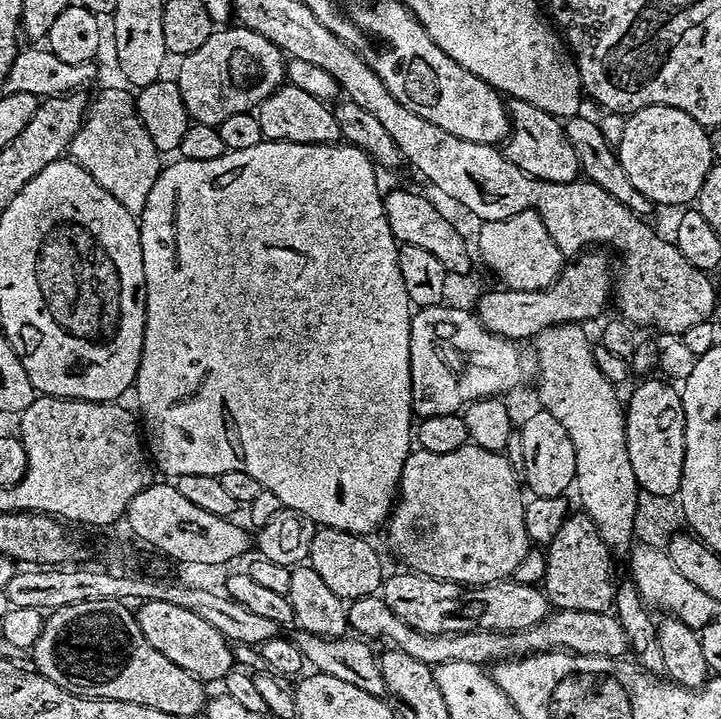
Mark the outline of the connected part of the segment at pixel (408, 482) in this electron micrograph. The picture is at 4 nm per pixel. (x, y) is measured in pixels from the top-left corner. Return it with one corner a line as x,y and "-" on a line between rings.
471,442
463,444
451,454
430,454
413,450
409,452
406,462
402,466
402,478
394,507
386,521
388,528
388,548
401,560
403,567
426,574
430,578
449,580
455,584
492,584
495,580
507,580
515,573
516,568
527,558
530,551
530,541
526,534
526,518
524,517
525,497
520,497
522,492
521,481
510,468
510,462
505,455
490,450
482,450
477,444

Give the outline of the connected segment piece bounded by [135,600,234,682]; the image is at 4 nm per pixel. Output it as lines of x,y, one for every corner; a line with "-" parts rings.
153,600
143,601
135,613
138,626
142,626
142,634
146,634
146,642
150,642
154,650
166,654
170,662
182,666
182,670
190,670
190,674
205,682
223,681
224,675
233,671
233,645
214,626
198,618
198,614
190,614
190,610
182,610
182,606
173,606
171,602

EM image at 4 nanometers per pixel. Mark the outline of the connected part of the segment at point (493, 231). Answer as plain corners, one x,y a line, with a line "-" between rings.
519,212
510,218
486,220
479,225
480,233
474,240
474,248
484,259
484,264
497,276
503,287
537,292
549,288
564,269
566,257
558,250
554,238
546,230
542,218
536,212

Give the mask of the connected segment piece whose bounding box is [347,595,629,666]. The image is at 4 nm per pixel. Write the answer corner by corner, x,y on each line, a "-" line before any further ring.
379,595
363,596
347,605
348,626
357,637
381,640
384,646
410,654
418,662
435,666
442,662
474,662
491,666
501,660
530,656
534,652
563,650
583,656
623,657
629,651
626,634
611,611
552,610
542,622
517,632
455,632
454,634
422,634
414,626
406,626

